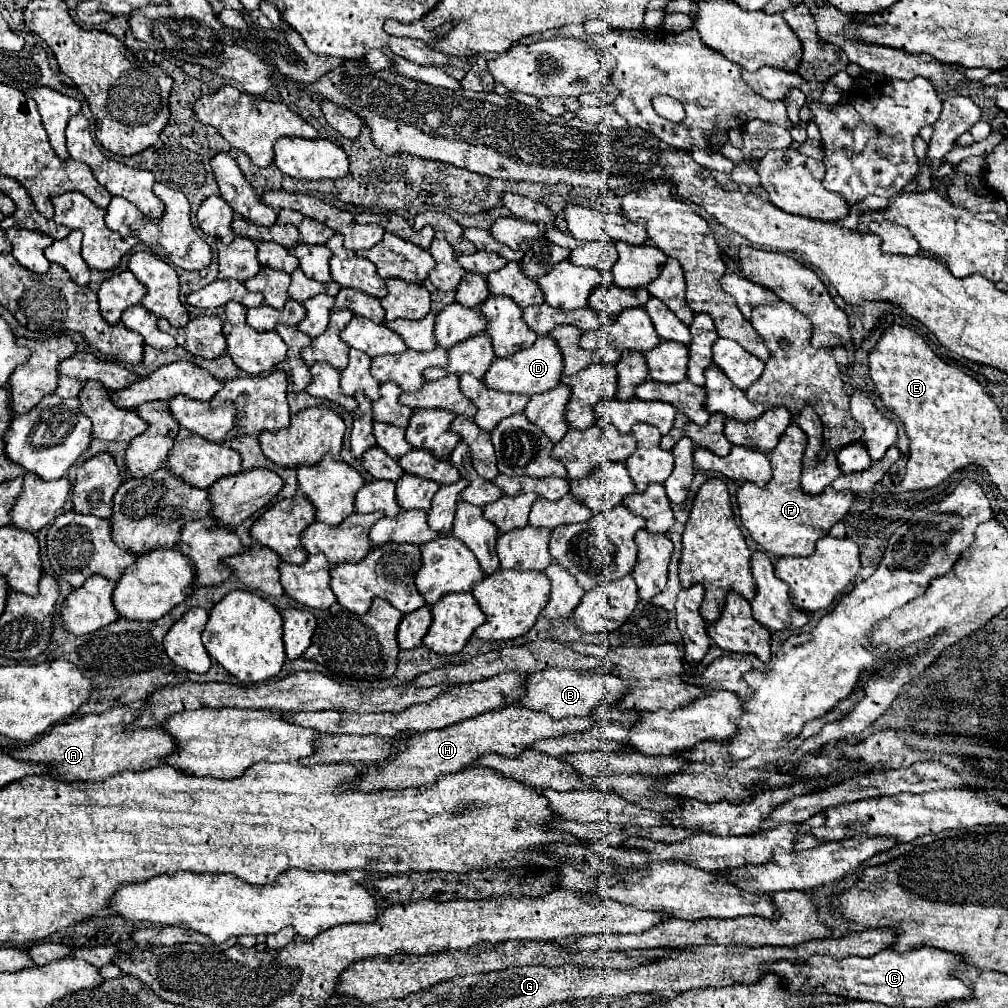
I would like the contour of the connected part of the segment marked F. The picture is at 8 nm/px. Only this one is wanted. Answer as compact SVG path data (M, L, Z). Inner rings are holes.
M789 424L779 444L771 450L773 462L773 482L763 488L757 484L743 484L737 490L737 504L741 510L741 522L749 530L751 538L761 544L763 550L775 556L809 556L815 550L815 542L827 536L831 526L837 524L855 502L851 492L835 492L825 488L823 494L805 494L801 490L801 470L803 452L807 446L807 436L797 424Z

